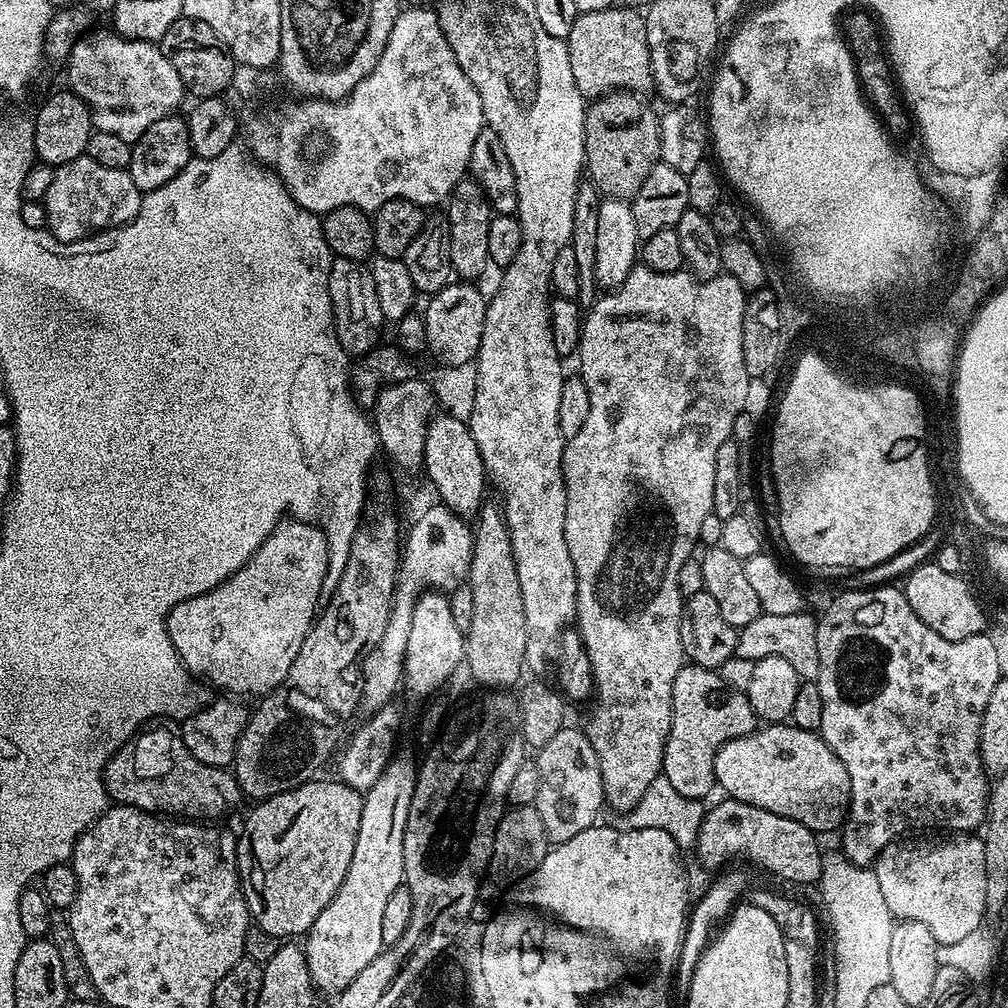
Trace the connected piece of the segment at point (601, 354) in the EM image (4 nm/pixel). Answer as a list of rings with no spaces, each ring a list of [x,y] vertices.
[[[637,266],[626,274],[626,278],[616,288],[605,291],[591,308],[587,309],[580,329],[580,368],[578,375],[586,382],[590,390],[590,414],[586,417],[586,426],[574,434],[564,445],[562,470],[564,471],[564,489],[566,490],[566,550],[570,550],[570,562],[574,564],[576,575],[576,618],[575,627],[584,644],[584,653],[590,658],[594,676],[594,701],[596,709],[588,720],[586,731],[594,754],[598,754],[598,766],[602,770],[602,786],[607,807],[617,808],[620,814],[627,814],[630,809],[650,790],[650,782],[662,775],[664,767],[664,747],[670,734],[672,717],[672,695],[674,678],[678,678],[680,669],[686,663],[682,650],[680,623],[684,613],[685,597],[680,595],[678,570],[688,560],[693,559],[696,539],[704,528],[704,523],[712,516],[714,502],[714,458],[718,446],[732,435],[734,418],[745,411],[750,404],[750,378],[746,374],[746,362],[742,362],[742,322],[746,307],[746,291],[739,282],[729,274],[721,274],[702,280],[687,270],[679,272],[655,272],[643,266]]]

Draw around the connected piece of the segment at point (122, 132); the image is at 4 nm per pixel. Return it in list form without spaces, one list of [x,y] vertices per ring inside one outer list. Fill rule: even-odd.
[[[89,31],[73,46],[66,61],[69,85],[88,103],[95,131],[118,134],[122,142],[133,145],[154,122],[179,109],[176,107],[186,100],[184,83],[155,43],[127,40],[115,31],[107,31]]]

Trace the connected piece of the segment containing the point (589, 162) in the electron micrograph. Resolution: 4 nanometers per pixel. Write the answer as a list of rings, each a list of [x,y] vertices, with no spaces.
[[[623,90],[605,92],[587,105],[584,118],[584,162],[586,176],[601,197],[609,200],[632,201],[642,190],[642,182],[654,170],[660,158],[660,116],[644,101],[643,95]]]

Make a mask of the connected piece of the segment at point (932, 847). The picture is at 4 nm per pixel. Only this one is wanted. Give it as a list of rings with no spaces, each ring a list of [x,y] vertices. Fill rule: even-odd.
[[[956,834],[951,838],[887,844],[874,865],[882,898],[886,898],[893,917],[924,923],[939,944],[961,941],[986,920],[984,841],[976,834]]]

